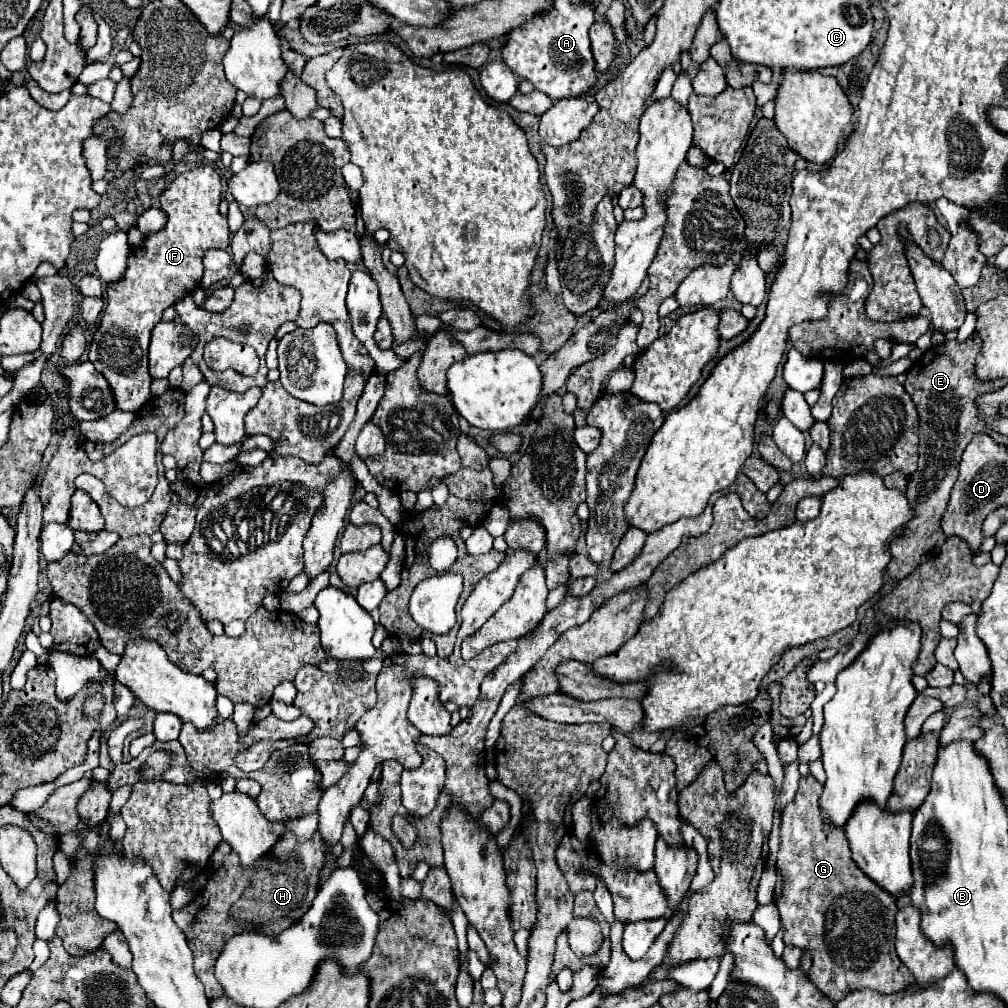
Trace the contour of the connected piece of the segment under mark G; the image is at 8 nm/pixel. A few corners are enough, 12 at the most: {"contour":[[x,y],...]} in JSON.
{"contour":[[822,784],[782,812],[784,944],[838,1002],[914,984],[896,900],[820,826]]}

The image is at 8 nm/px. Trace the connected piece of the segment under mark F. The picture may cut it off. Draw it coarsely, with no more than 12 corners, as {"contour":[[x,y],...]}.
{"contour":[[214,166],[160,194],[168,222],[132,248],[88,360],[116,410],[150,394],[148,344],[162,312],[230,246]]}

